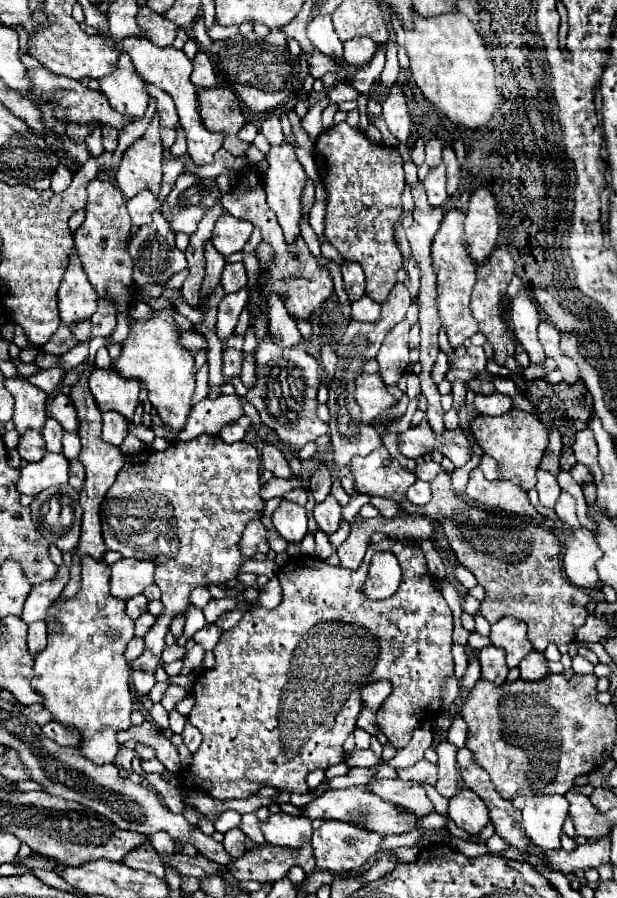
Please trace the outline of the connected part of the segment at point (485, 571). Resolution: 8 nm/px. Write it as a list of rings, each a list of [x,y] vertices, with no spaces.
[[[439,473],[433,481],[431,481],[431,501],[423,507],[419,507],[419,511],[431,515],[433,519],[437,519],[449,539],[451,549],[455,551],[455,557],[459,559],[459,563],[463,567],[467,567],[479,581],[479,585],[485,589],[485,599],[481,601],[481,615],[489,621],[489,623],[497,623],[501,617],[513,615],[521,621],[527,623],[529,627],[529,639],[535,647],[535,651],[545,653],[547,645],[569,645],[573,641],[575,629],[581,627],[587,619],[587,601],[589,591],[579,589],[575,585],[571,585],[567,581],[567,577],[563,577],[563,569],[561,569],[561,545],[557,541],[557,537],[543,525],[539,523],[523,523],[519,519],[501,515],[499,511],[489,511],[489,509],[479,509],[473,507],[469,503],[465,503],[451,487],[451,477],[449,473]]]

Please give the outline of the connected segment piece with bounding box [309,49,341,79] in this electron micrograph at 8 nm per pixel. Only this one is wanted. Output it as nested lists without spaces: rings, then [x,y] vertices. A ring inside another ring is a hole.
[[[317,49],[313,51],[313,55],[311,55],[311,59],[309,59],[309,73],[315,77],[315,79],[321,79],[325,73],[329,73],[329,71],[339,71],[341,67],[335,63],[335,61],[331,61],[327,55],[323,55],[323,53],[319,53]]]

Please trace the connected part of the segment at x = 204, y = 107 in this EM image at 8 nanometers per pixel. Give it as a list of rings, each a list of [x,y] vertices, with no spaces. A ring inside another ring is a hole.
[[[213,87],[213,89],[197,89],[199,95],[199,115],[201,123],[209,131],[221,131],[225,135],[237,135],[241,125],[247,121],[239,99],[231,89]]]

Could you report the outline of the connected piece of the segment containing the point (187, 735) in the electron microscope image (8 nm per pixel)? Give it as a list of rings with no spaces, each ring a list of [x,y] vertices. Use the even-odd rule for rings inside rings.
[[[189,721],[185,723],[185,729],[183,729],[181,737],[183,738],[183,743],[187,745],[187,749],[191,753],[195,753],[195,751],[197,751],[197,747],[201,745],[201,733],[199,733],[199,729],[195,729]]]

